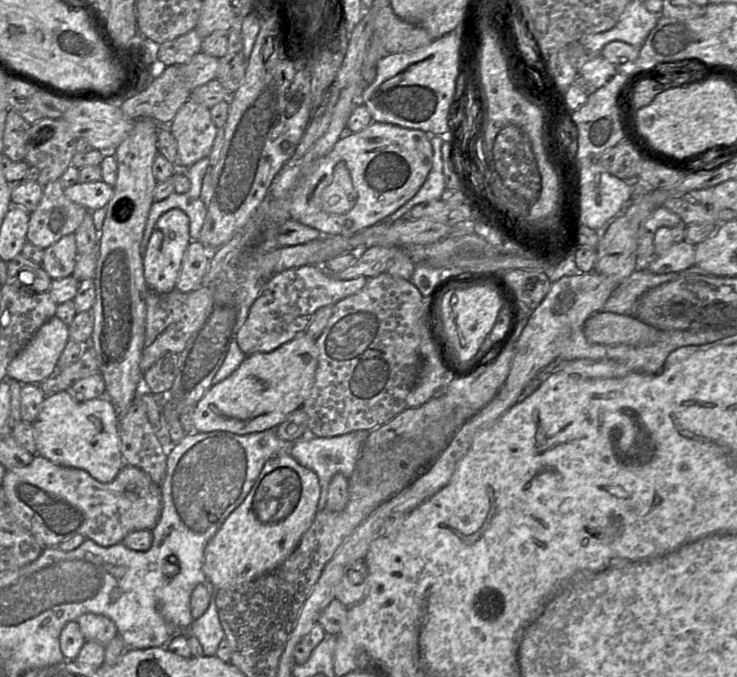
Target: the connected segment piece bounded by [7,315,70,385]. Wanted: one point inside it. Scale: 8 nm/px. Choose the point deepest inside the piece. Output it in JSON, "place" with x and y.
{"place":[38,360]}

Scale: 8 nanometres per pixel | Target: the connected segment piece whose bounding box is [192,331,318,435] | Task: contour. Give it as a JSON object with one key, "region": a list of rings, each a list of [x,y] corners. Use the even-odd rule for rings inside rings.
{"region":[[[305,331],[292,340],[270,352],[259,352],[246,356],[240,366],[225,380],[213,384],[194,406],[193,424],[199,433],[227,431],[246,435],[268,429],[275,429],[287,416],[302,407],[309,397],[318,366],[316,340]]]}

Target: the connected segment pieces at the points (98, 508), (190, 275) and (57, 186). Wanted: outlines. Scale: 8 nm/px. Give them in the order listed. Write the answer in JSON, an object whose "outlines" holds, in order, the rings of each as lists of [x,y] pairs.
{"outlines":[[[[37,454],[29,465],[6,470],[1,485],[18,521],[45,548],[78,534],[109,547],[133,531],[152,530],[162,513],[161,485],[129,464],[113,481],[102,483],[83,469],[57,465]]],[[[191,241],[182,261],[176,289],[189,292],[199,288],[208,271],[211,252],[199,241]]],[[[59,179],[43,187],[42,198],[29,216],[28,242],[45,249],[62,237],[75,233],[89,211],[68,199]]]]}

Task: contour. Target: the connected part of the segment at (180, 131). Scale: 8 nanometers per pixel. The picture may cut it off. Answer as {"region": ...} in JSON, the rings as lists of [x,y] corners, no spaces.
{"region":[[[189,99],[177,111],[169,128],[177,142],[178,169],[188,169],[209,157],[218,132],[210,109]]]}

